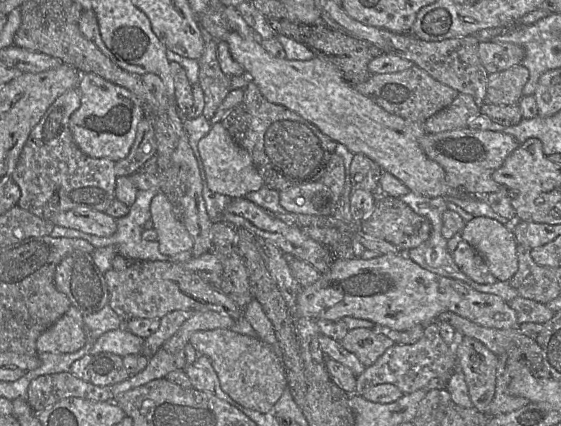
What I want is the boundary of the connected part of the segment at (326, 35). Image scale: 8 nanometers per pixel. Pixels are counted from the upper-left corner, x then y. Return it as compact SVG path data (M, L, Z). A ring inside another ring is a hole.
M287 18L267 19L275 32L304 44L315 56L334 64L340 70L342 77L351 85L357 85L367 81L371 76L368 69L369 62L384 53L371 43L358 40L340 31L334 30L323 23L303 24L292 22Z

